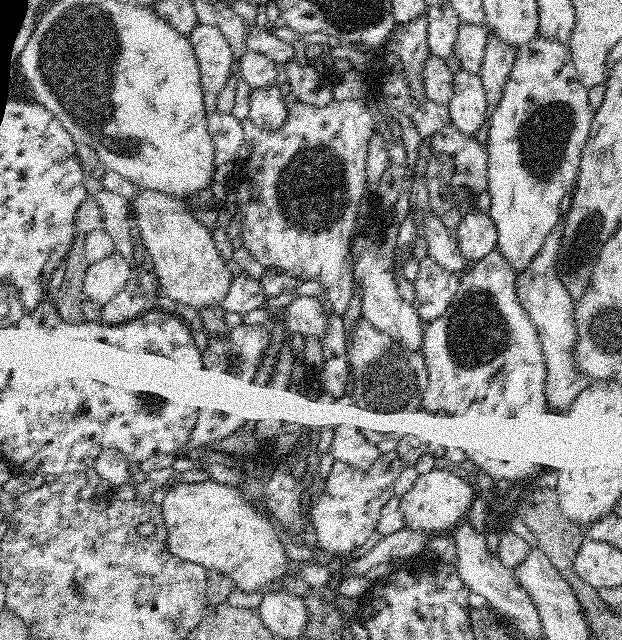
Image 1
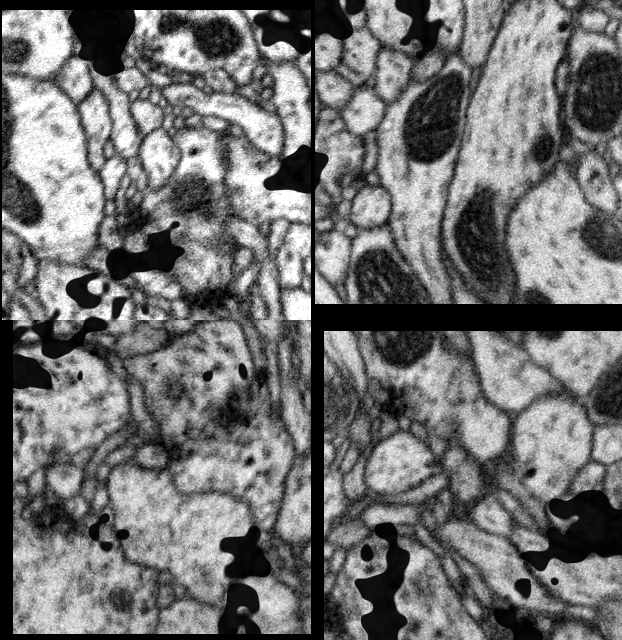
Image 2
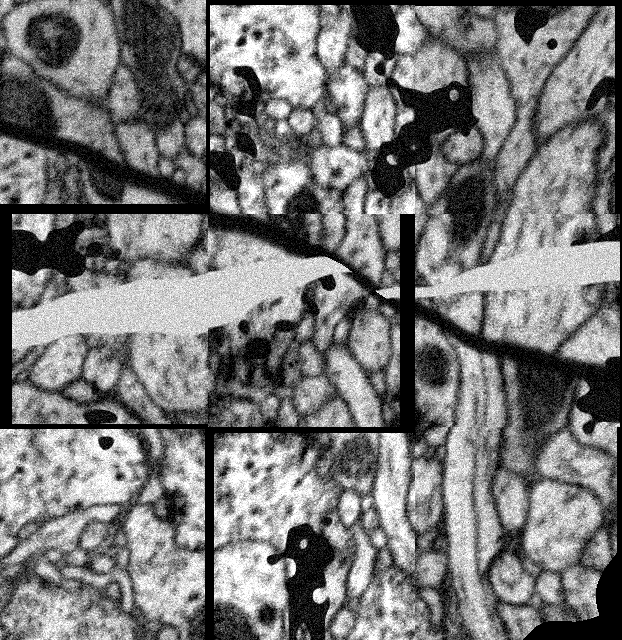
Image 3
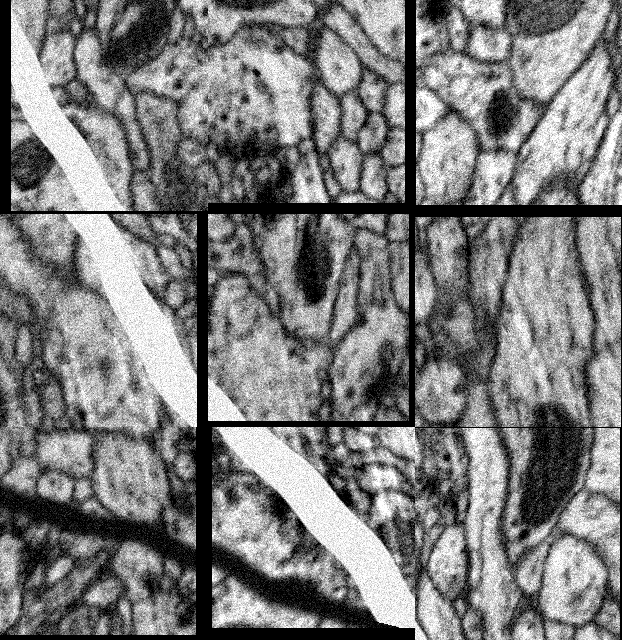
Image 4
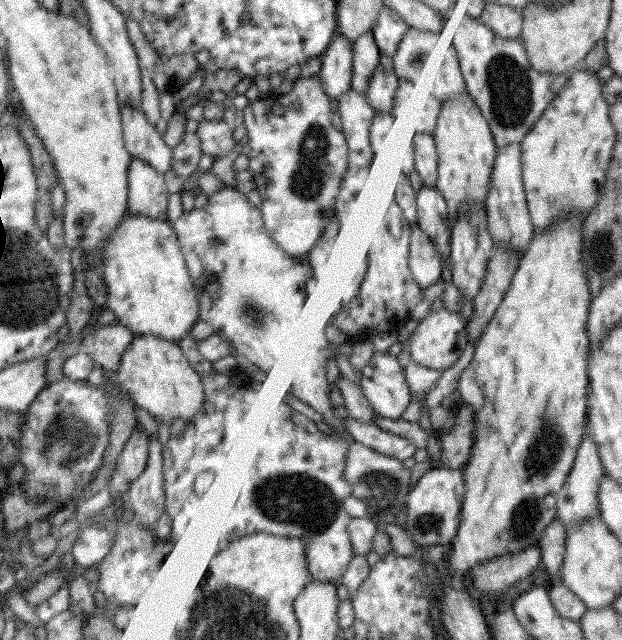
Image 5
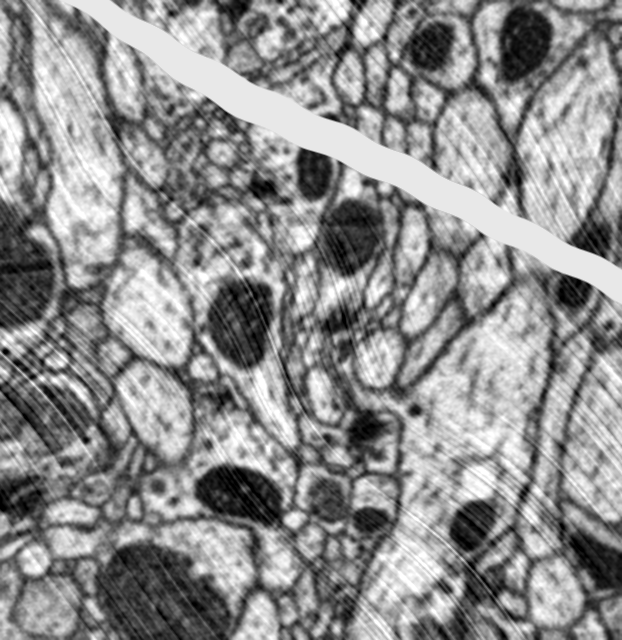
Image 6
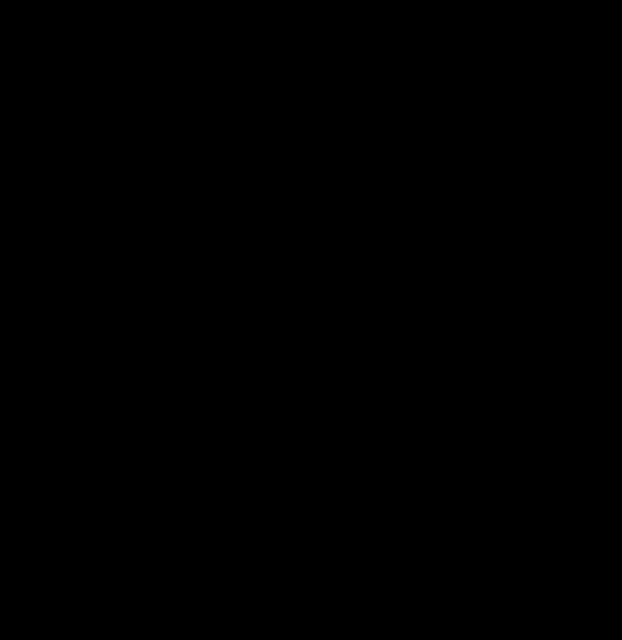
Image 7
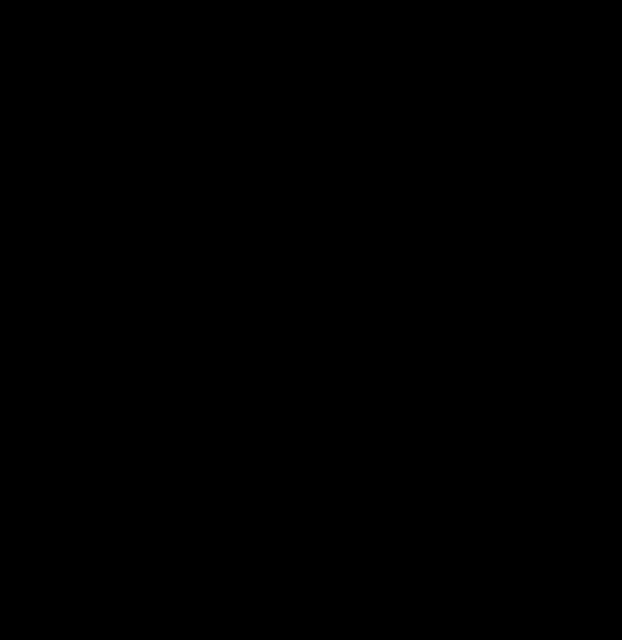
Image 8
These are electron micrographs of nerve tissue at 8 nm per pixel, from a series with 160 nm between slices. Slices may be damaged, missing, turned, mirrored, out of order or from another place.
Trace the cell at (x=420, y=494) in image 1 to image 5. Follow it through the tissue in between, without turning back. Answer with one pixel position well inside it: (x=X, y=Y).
(x=434, y=504)

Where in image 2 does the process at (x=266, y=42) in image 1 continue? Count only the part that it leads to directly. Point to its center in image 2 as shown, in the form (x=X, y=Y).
(x=263, y=127)

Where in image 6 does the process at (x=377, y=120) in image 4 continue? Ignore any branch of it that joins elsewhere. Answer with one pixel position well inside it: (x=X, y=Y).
(x=398, y=99)

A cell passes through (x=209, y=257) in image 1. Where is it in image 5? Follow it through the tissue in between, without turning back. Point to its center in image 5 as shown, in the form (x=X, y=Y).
(x=154, y=370)

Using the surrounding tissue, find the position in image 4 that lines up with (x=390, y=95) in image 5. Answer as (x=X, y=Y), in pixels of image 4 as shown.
(x=383, y=157)

